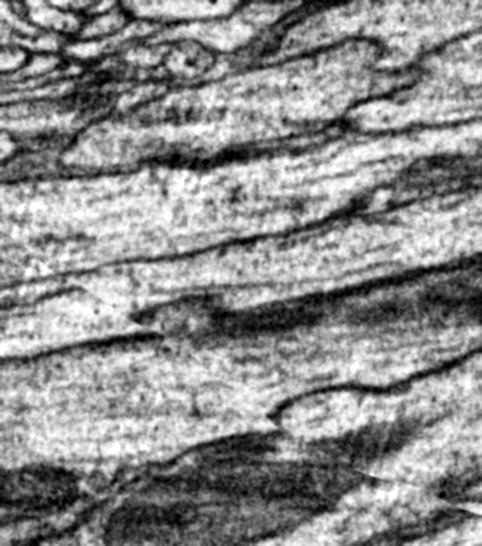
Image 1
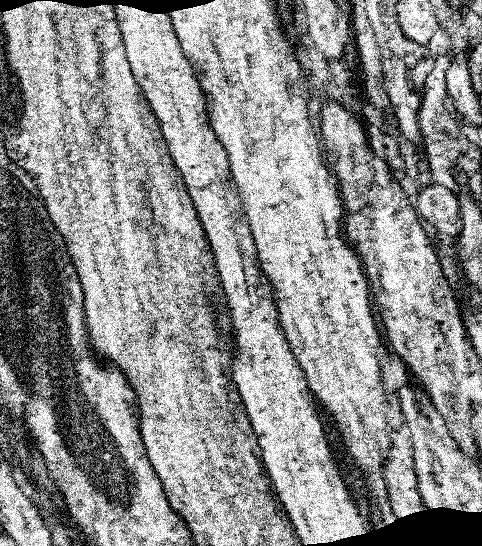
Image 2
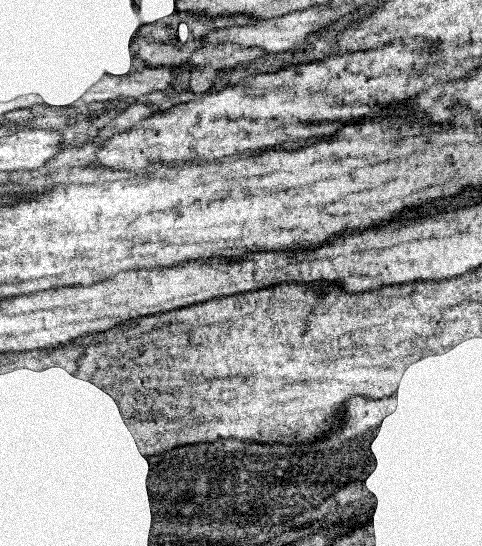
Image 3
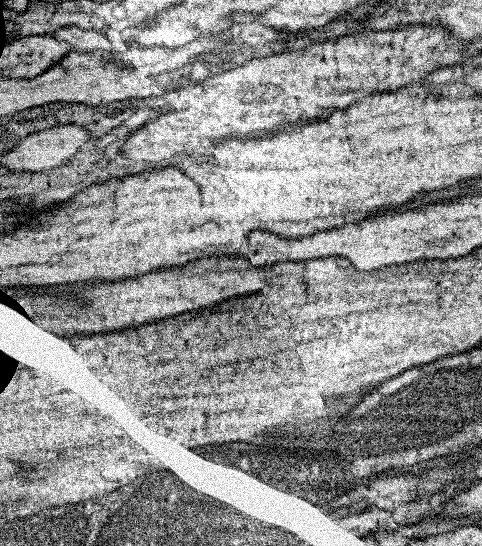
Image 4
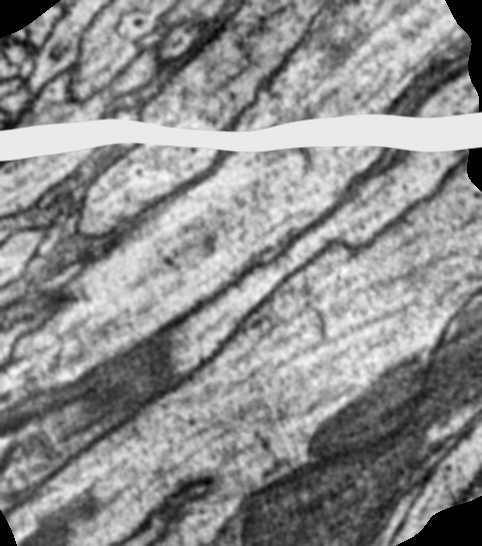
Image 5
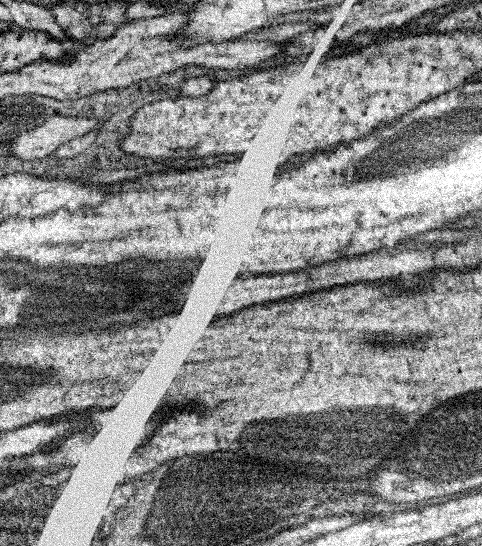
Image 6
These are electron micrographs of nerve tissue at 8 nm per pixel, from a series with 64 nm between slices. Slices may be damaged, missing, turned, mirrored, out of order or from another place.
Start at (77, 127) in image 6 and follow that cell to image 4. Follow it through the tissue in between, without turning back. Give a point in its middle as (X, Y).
(53, 149)

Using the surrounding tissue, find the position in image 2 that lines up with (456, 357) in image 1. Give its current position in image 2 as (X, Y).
(185, 511)

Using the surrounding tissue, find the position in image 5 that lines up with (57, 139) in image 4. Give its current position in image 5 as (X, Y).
(5, 254)

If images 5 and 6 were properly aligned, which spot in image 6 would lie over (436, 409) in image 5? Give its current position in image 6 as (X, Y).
(382, 473)

